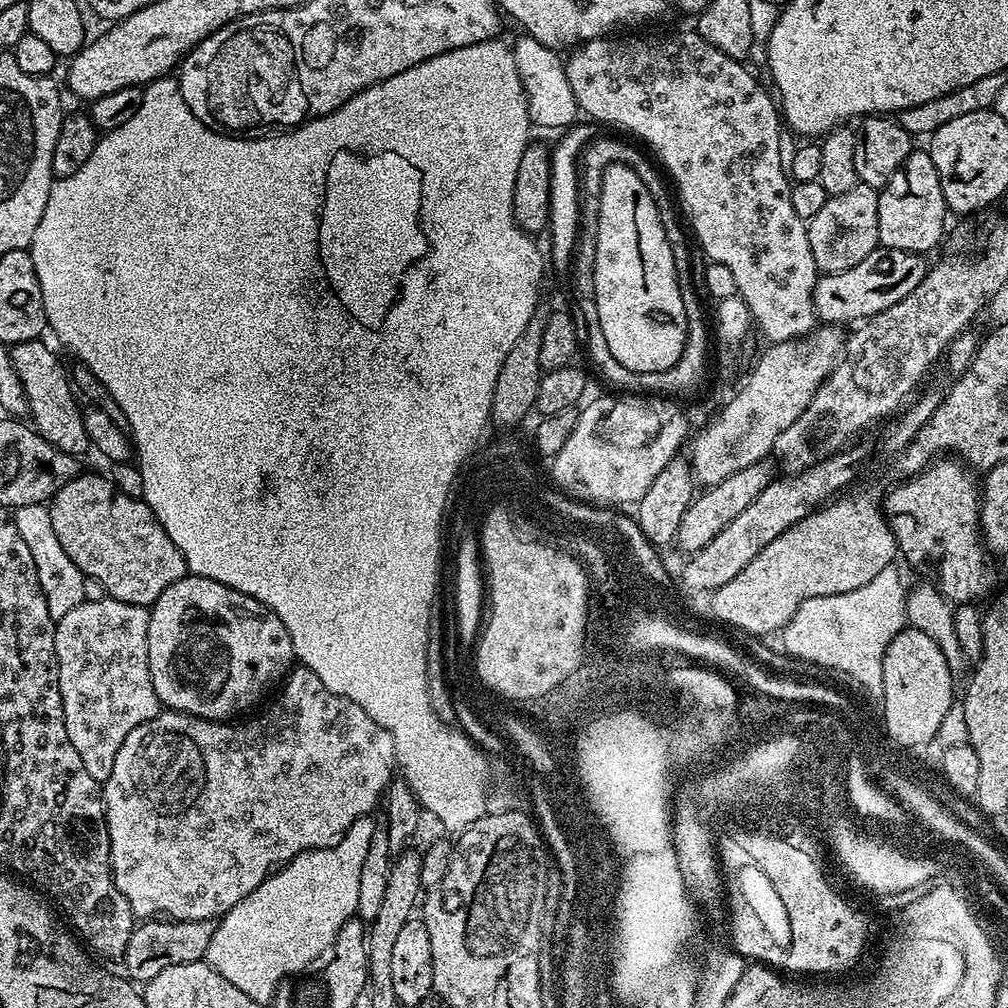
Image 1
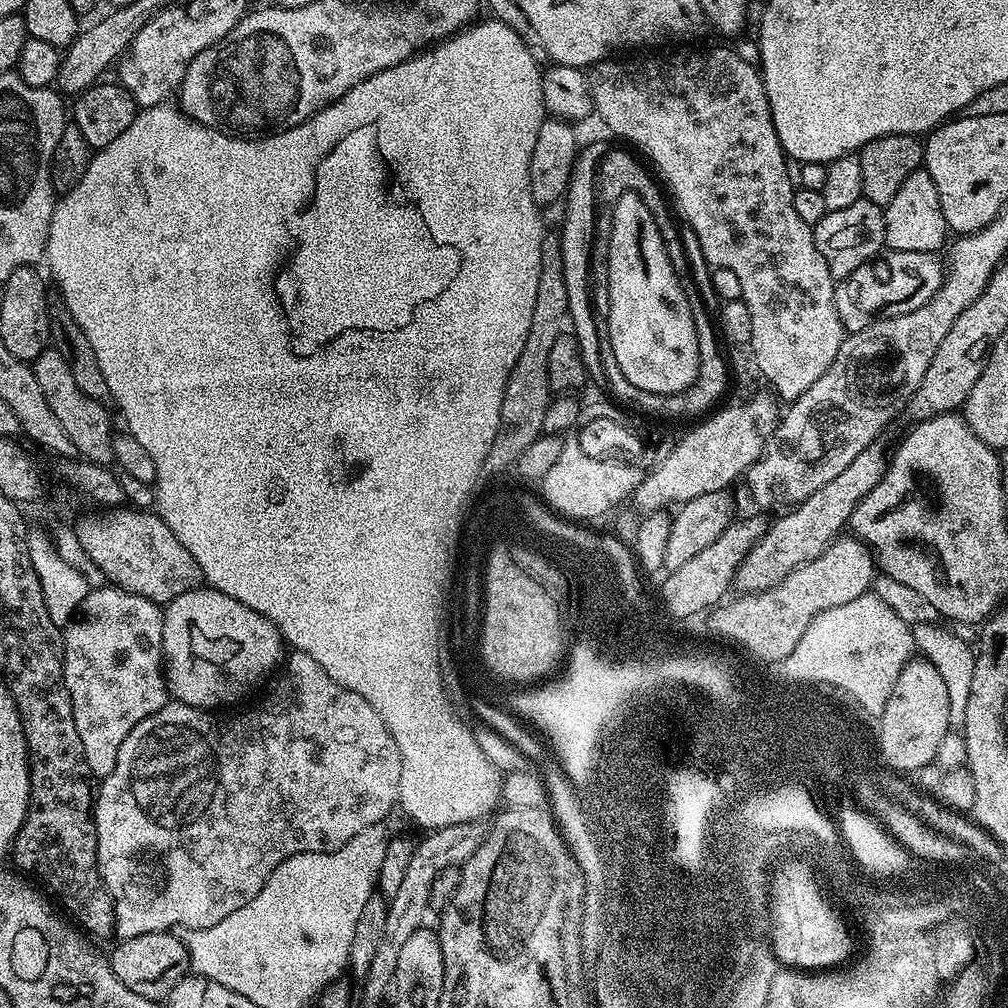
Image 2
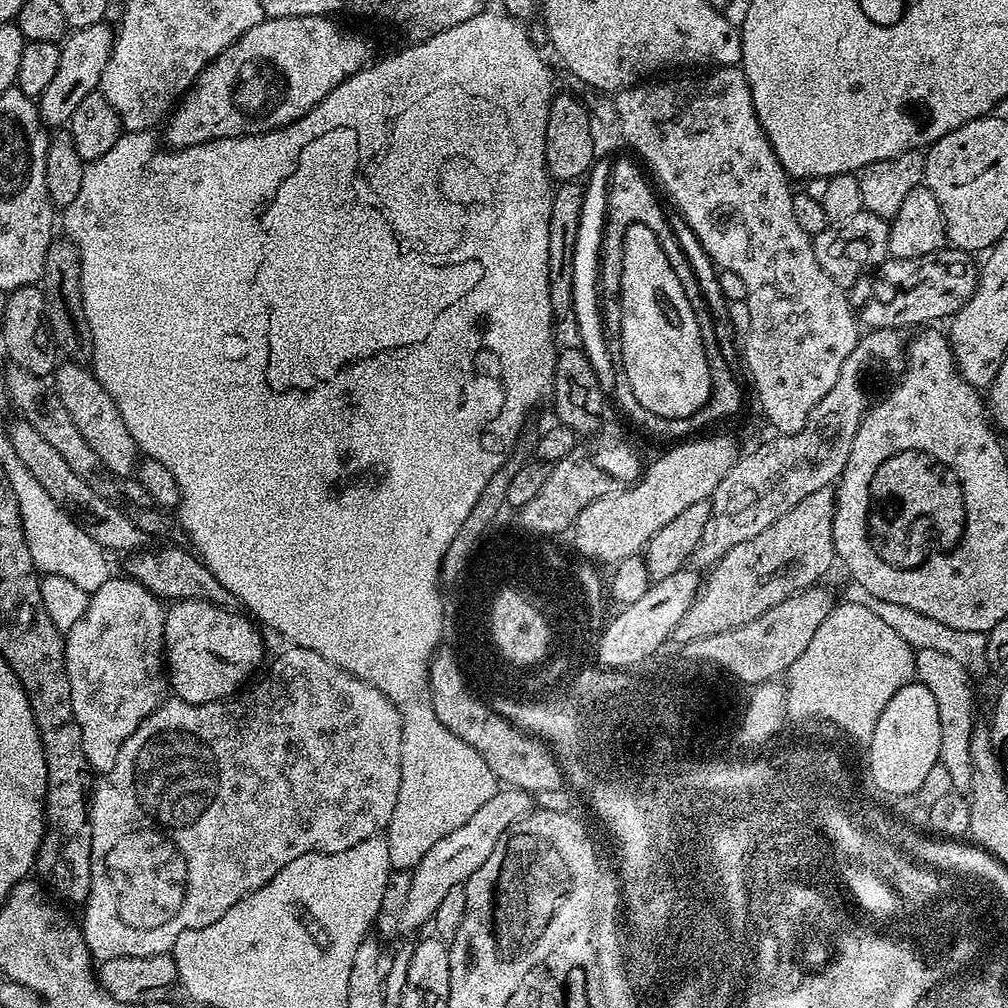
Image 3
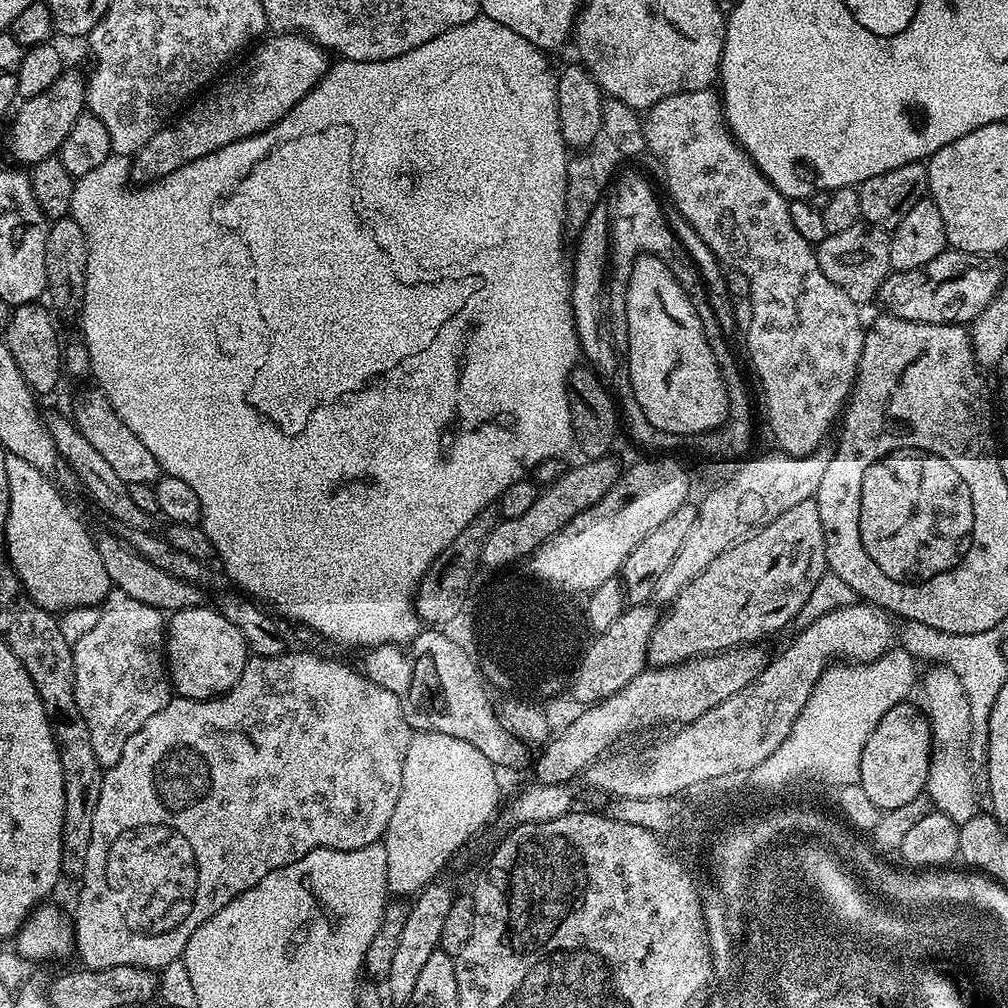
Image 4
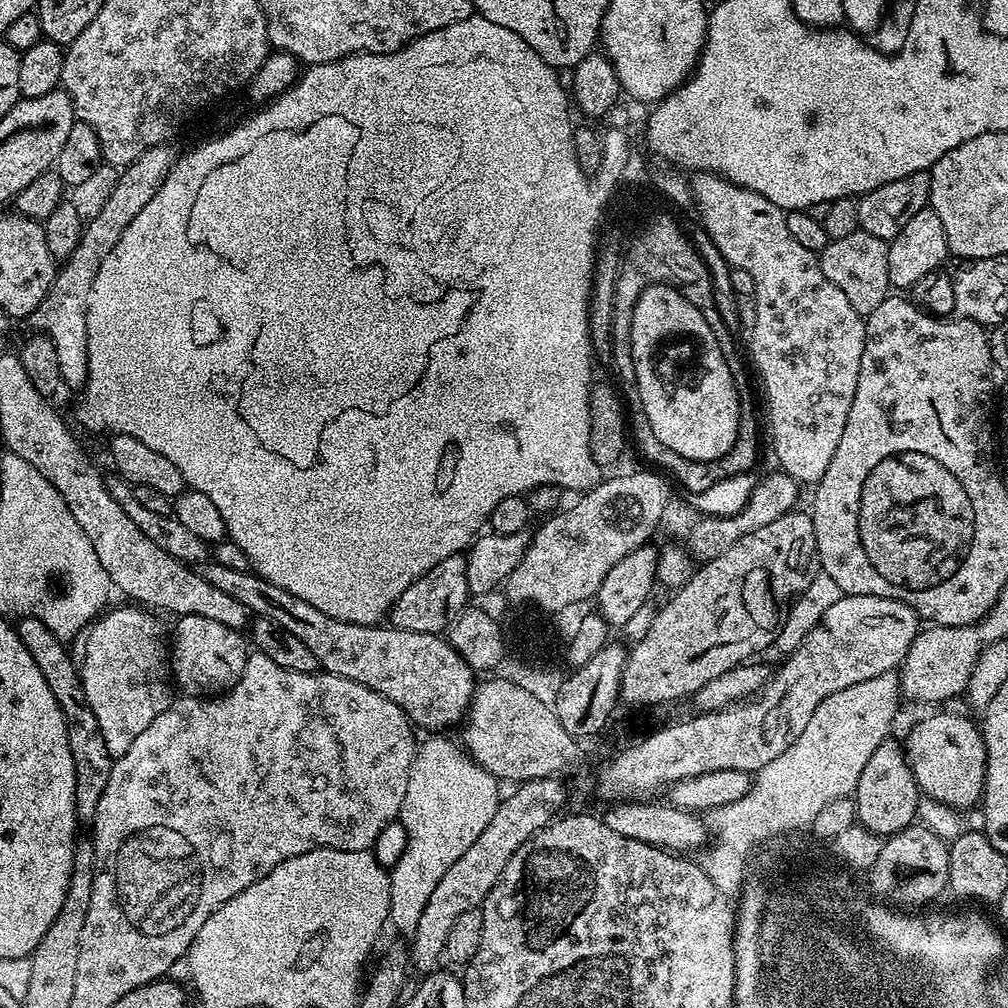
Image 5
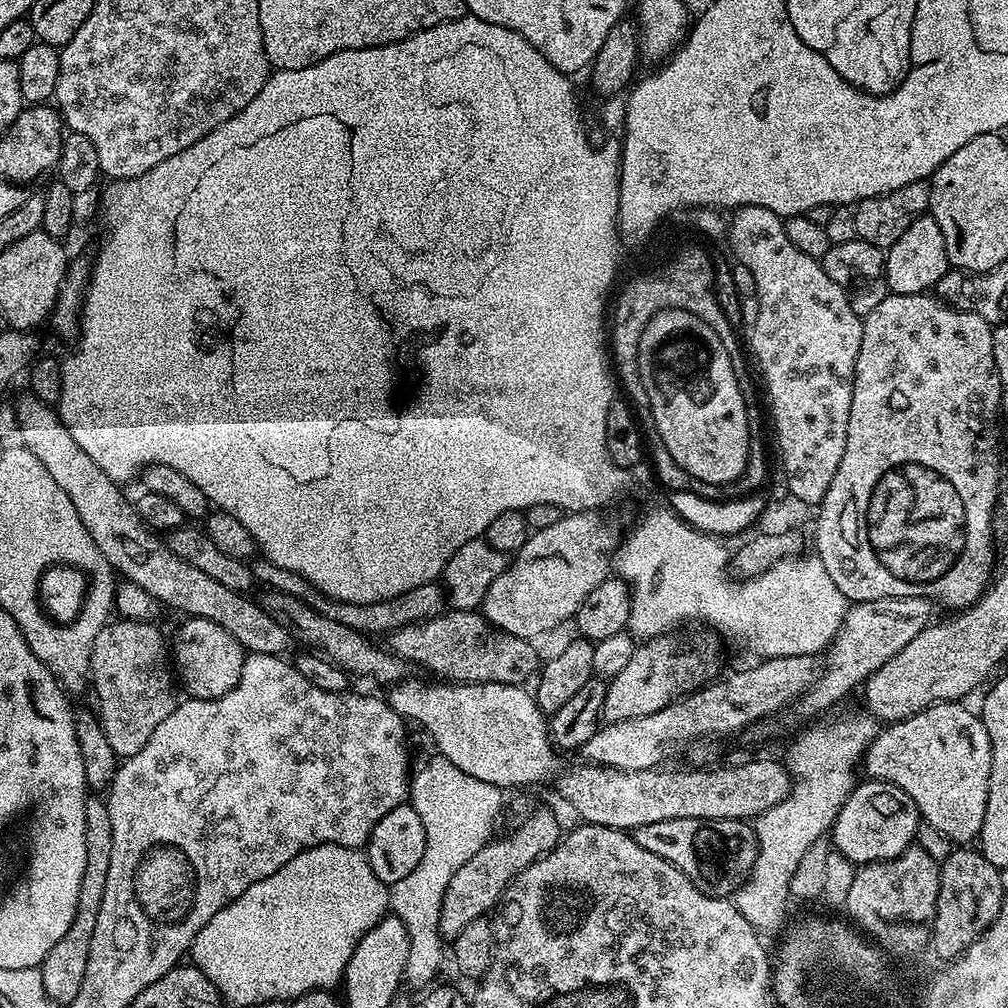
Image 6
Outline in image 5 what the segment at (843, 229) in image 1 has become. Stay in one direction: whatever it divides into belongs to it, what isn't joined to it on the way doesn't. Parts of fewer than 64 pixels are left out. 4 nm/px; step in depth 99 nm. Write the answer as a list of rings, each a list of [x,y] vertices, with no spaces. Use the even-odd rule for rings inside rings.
[[[855,232],[847,238],[829,240],[828,245],[818,253],[822,274],[846,294],[850,306],[858,310],[858,314],[867,318],[871,312],[890,294],[890,262],[888,261],[889,241],[874,238],[874,234]]]

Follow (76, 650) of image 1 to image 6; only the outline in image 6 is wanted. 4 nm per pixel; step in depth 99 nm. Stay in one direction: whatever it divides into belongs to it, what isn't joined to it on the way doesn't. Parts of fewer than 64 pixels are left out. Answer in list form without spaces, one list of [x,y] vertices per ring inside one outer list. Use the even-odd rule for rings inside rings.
[[[113,619],[102,630],[98,630],[98,638],[94,638],[92,651],[92,670],[90,673],[91,691],[96,691],[96,704],[100,725],[110,742],[110,750],[114,750],[117,758],[127,758],[138,754],[146,742],[150,742],[150,734],[158,730],[164,719],[176,709],[178,695],[172,689],[174,672],[170,667],[170,644],[155,628],[155,623],[146,620]]]

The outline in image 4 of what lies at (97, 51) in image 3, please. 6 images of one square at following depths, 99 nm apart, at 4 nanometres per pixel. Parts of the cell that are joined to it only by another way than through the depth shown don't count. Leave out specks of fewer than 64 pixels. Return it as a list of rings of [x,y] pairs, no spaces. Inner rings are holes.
[[[65,70],[47,90],[42,90],[34,98],[19,105],[20,113],[12,124],[12,156],[17,165],[34,166],[47,156],[55,156],[60,151],[70,126],[86,110],[86,80],[83,75]],[[28,164],[28,165],[24,165]]]

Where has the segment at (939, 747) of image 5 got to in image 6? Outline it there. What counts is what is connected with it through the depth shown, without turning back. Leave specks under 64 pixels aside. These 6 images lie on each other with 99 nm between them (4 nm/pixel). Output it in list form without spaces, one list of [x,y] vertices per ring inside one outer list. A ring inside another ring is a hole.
[[[960,702],[932,704],[910,718],[881,727],[864,751],[862,761],[863,771],[865,768],[871,779],[898,786],[898,790],[906,790],[920,811],[921,821],[956,846],[971,845],[979,837],[986,814],[992,769],[992,747],[983,719],[964,706]]]

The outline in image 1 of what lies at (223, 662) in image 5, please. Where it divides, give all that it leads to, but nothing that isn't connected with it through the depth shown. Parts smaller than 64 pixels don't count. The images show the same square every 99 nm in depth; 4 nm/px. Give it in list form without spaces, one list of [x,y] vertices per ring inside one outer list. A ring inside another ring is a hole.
[[[189,574],[174,582],[174,586],[166,586],[150,606],[148,661],[154,694],[158,694],[165,709],[207,720],[227,721],[247,713],[247,708],[275,680],[280,682],[287,677],[294,664],[294,653],[290,634],[286,626],[282,626],[282,618],[265,604],[230,586],[222,586],[222,582]]]

